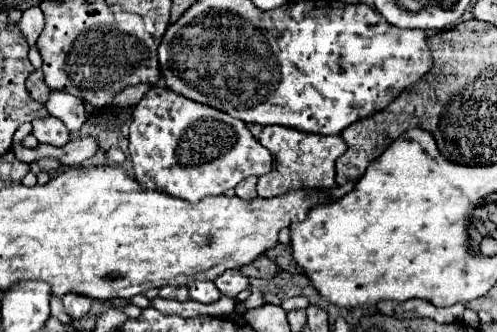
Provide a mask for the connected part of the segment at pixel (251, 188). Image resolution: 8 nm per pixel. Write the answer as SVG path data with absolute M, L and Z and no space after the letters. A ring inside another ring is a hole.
M248 177L244 181L240 181L236 185L236 195L240 199L256 199L256 183L258 183L258 177Z

